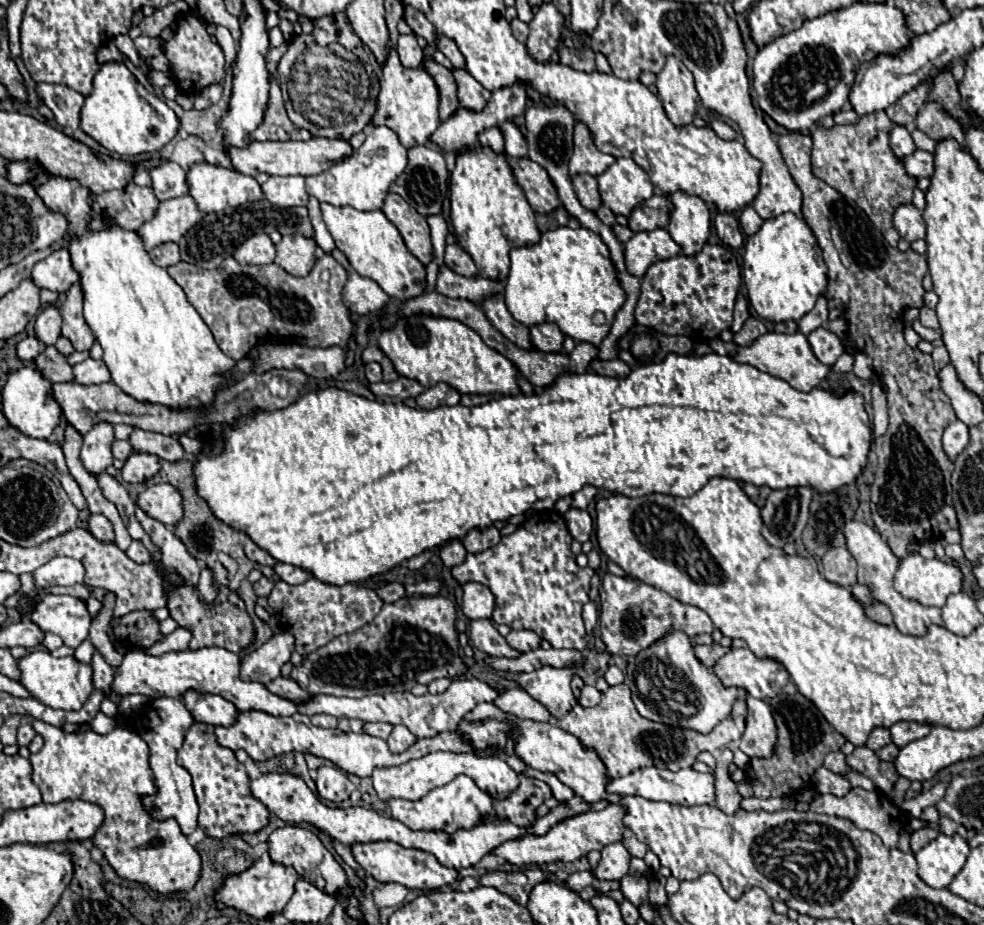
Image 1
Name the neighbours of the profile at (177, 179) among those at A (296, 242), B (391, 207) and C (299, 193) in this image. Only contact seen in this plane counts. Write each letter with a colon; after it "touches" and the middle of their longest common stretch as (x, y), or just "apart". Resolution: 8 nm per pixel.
A: apart
B: apart
C: apart

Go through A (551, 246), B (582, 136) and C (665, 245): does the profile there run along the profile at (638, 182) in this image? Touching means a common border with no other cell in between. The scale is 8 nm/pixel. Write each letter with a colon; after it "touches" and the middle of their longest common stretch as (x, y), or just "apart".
A: apart
B: touches (606, 169)
C: apart

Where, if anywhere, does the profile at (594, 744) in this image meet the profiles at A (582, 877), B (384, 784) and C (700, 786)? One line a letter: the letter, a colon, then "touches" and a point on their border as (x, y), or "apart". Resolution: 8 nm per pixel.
A: apart
B: apart
C: touches (651, 766)

